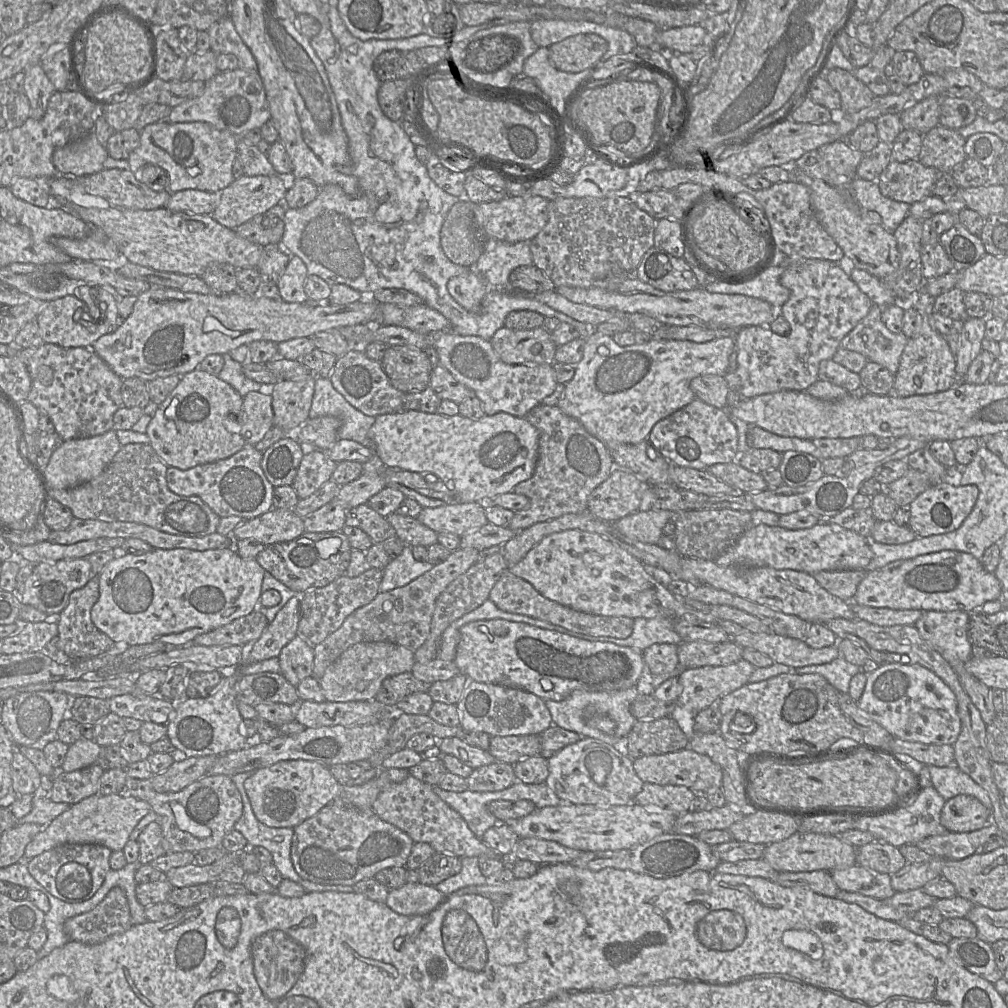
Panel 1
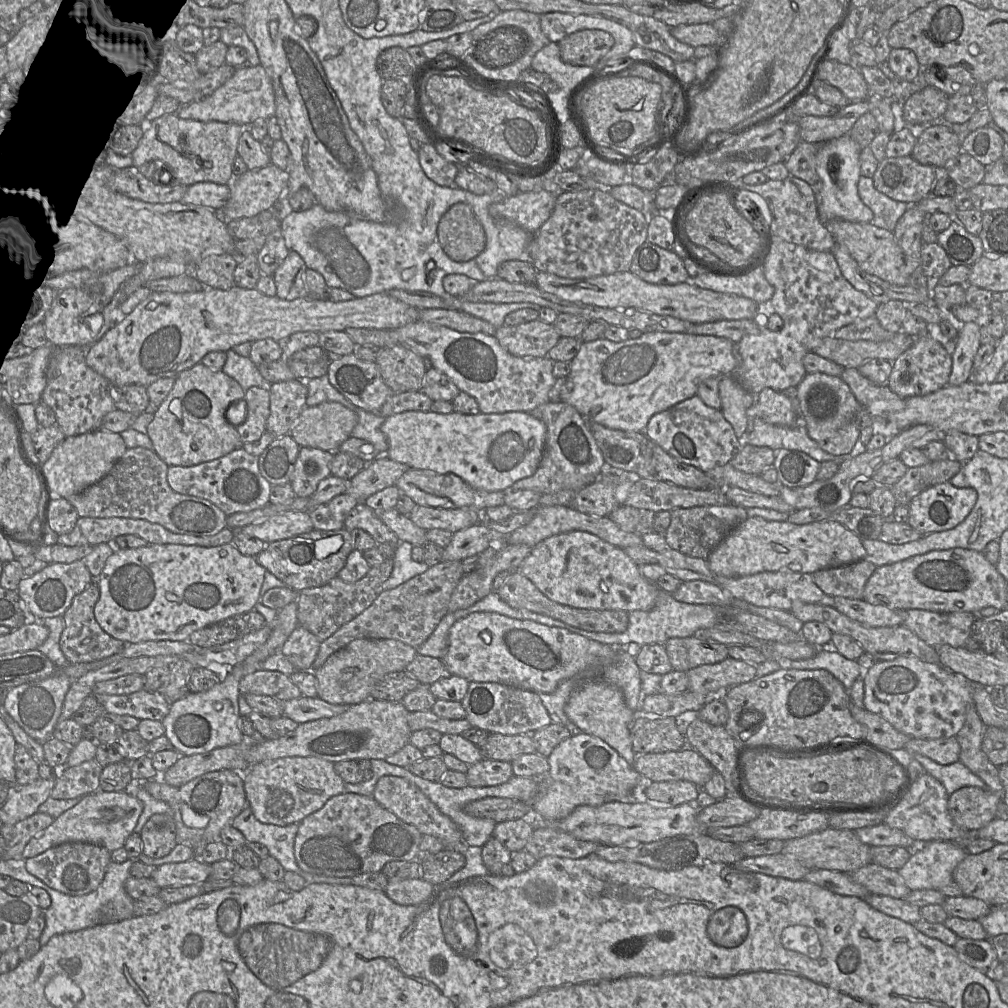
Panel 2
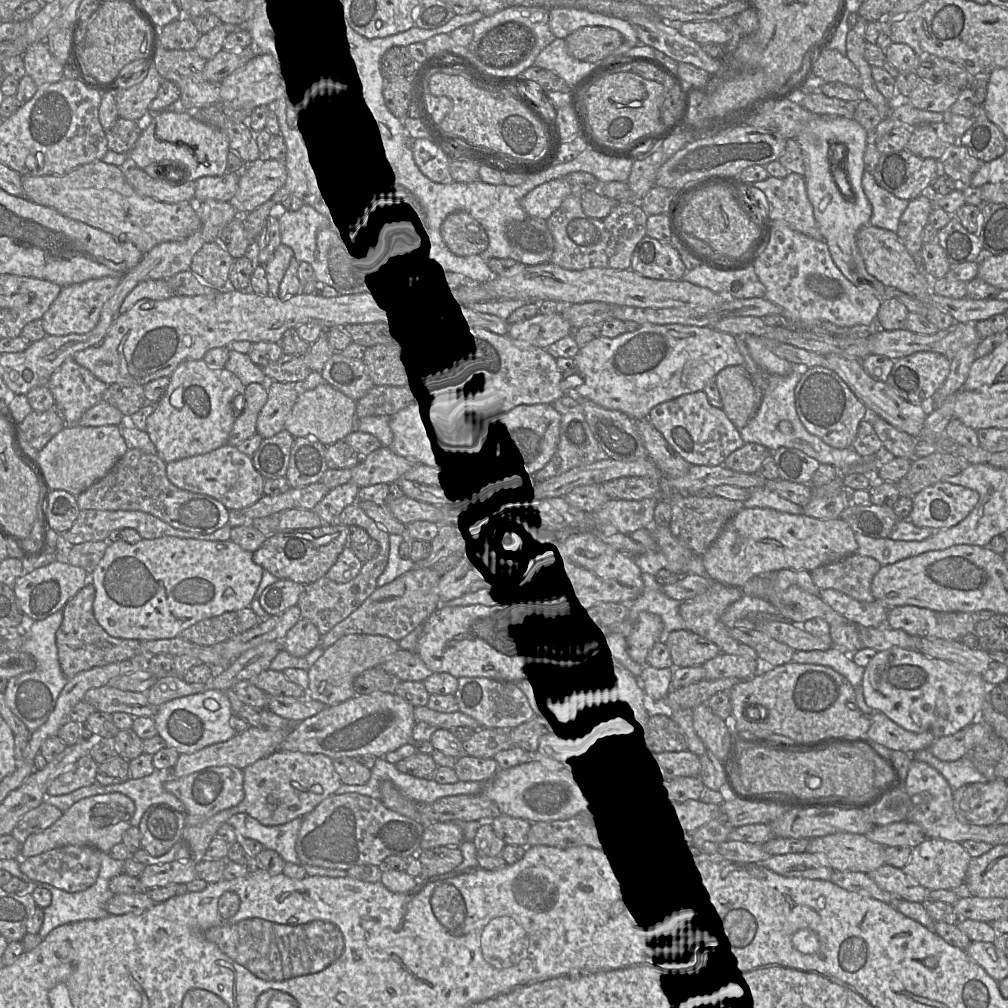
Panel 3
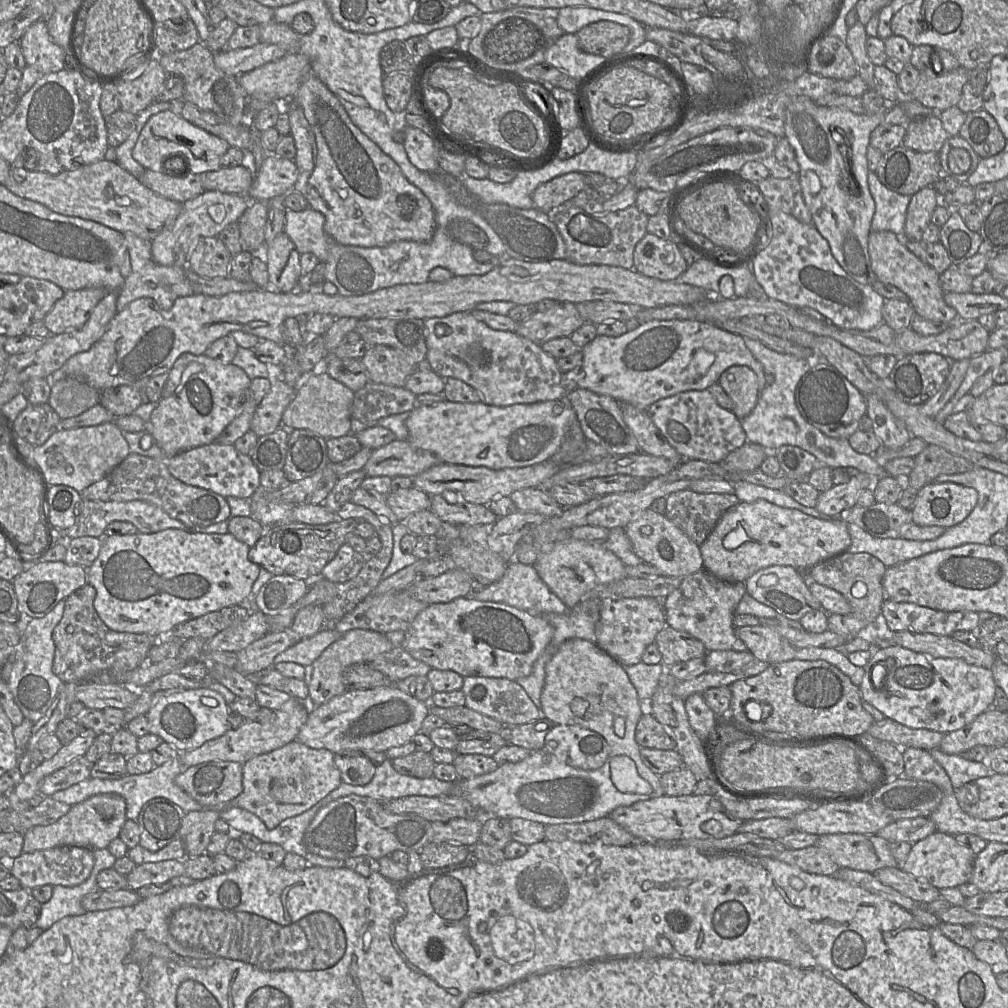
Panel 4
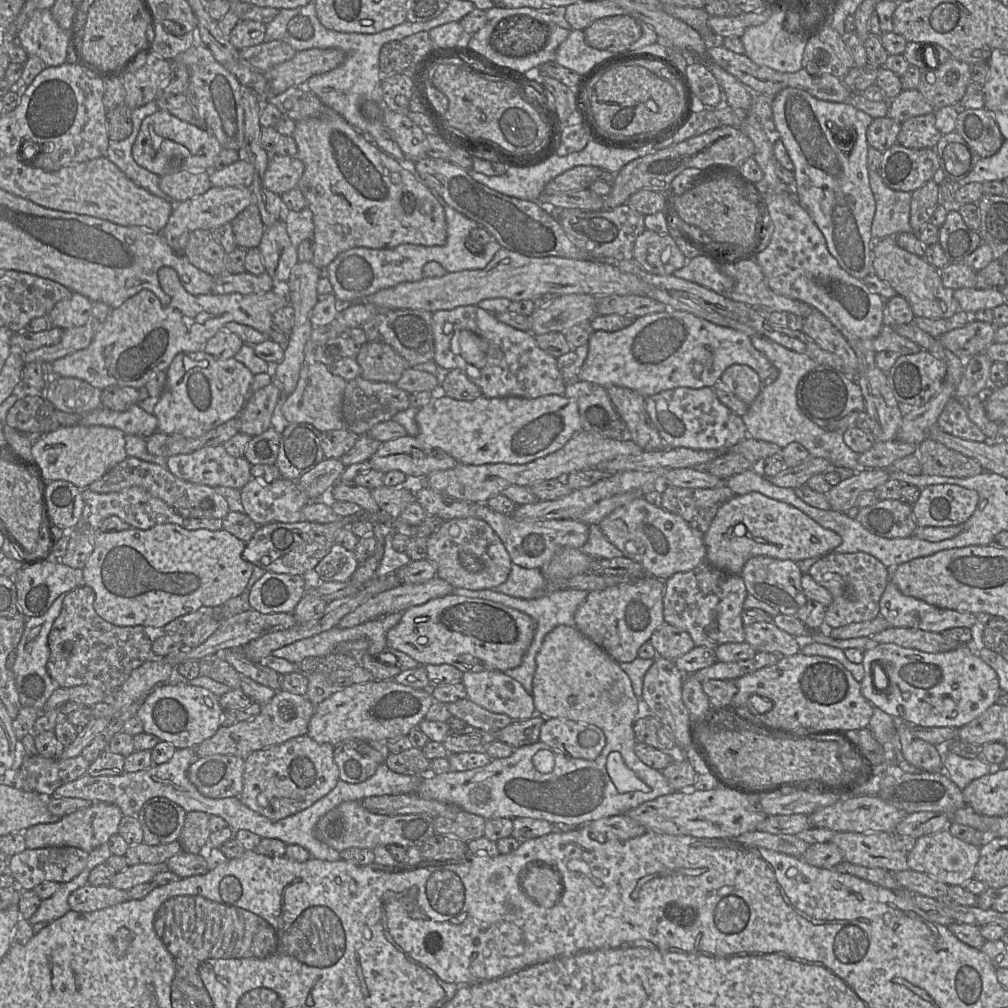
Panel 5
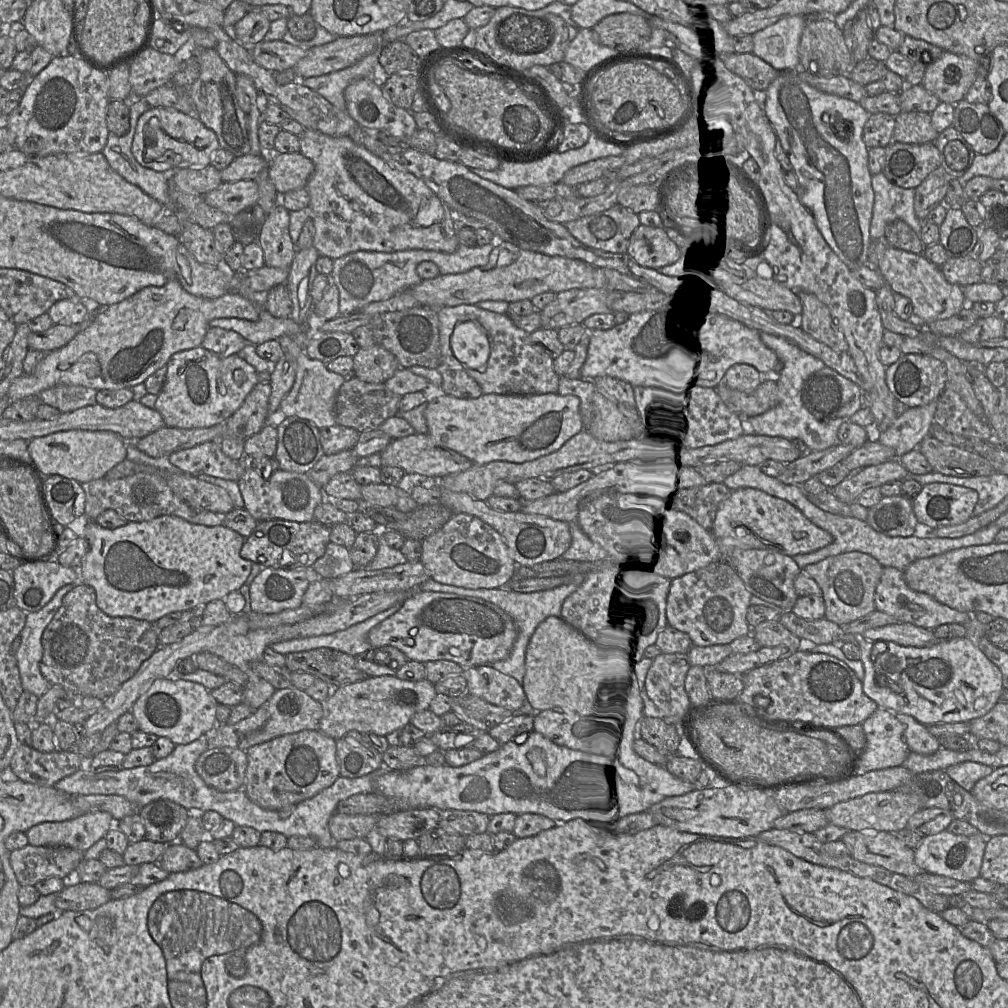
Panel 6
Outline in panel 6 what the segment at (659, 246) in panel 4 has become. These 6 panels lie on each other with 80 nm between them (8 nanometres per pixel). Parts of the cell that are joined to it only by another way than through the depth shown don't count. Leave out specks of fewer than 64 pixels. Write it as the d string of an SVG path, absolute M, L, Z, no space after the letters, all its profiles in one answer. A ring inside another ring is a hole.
M640 225L632 234L628 247L628 255L644 267L660 270L668 265L682 264L686 253L669 237L664 227Z

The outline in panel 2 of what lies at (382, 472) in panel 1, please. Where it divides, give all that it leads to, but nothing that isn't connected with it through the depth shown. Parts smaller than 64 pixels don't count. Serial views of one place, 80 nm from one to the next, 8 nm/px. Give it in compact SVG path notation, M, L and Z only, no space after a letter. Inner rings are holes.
M410 468L396 481L395 486L399 491L408 495L416 505L420 506L440 508L471 507L483 512L488 507L504 504L504 491L491 492L475 489L452 473L438 474L432 470Z

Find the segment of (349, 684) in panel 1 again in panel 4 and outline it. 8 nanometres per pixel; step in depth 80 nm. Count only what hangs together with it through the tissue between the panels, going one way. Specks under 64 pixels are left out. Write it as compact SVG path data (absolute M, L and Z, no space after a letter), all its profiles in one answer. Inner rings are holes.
M353 629L345 632L334 643L329 645L322 654L306 668L304 681L308 686L308 704L317 707L334 696L347 690L343 683L345 669L357 663L370 663L376 656L392 650L393 646L385 634L377 631Z

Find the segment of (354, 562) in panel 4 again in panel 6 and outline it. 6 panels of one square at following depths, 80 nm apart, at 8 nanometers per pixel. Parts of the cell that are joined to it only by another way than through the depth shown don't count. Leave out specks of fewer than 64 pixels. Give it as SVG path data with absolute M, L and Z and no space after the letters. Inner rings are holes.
M329 542L325 553L312 568L321 578L334 580L355 569L351 560L349 549L344 546Z

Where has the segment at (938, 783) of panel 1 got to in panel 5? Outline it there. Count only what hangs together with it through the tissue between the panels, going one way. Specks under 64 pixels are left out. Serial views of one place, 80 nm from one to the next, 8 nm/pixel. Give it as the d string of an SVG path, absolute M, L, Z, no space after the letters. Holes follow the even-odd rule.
M945 745L938 746L943 771L963 790L972 781L994 772L995 767L983 758L965 759L949 751Z

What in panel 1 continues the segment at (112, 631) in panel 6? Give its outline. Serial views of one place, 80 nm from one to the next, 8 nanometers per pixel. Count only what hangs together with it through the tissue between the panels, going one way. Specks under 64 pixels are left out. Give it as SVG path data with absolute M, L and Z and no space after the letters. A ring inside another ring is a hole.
M93 576L84 587L71 593L67 606L58 615L57 647L69 660L92 658L119 648L119 644L92 622L91 610L99 596L99 576Z

